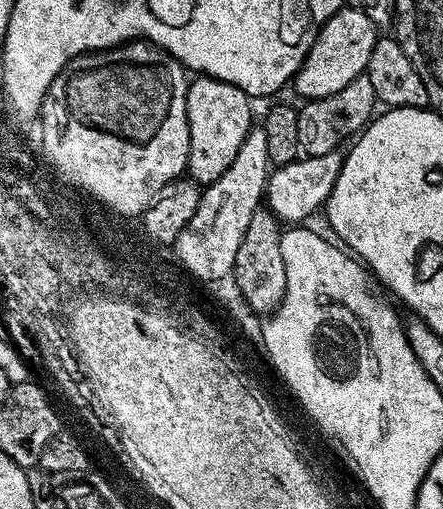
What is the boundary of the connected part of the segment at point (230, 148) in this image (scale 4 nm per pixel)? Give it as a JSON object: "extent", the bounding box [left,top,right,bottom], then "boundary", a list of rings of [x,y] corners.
{"extent":[187,75,254,185],"boundary":[[[201,75],[189,84],[187,93],[187,121],[189,122],[188,178],[198,185],[208,185],[222,177],[239,153],[250,128],[254,126],[253,107],[250,96],[242,87]]]}

